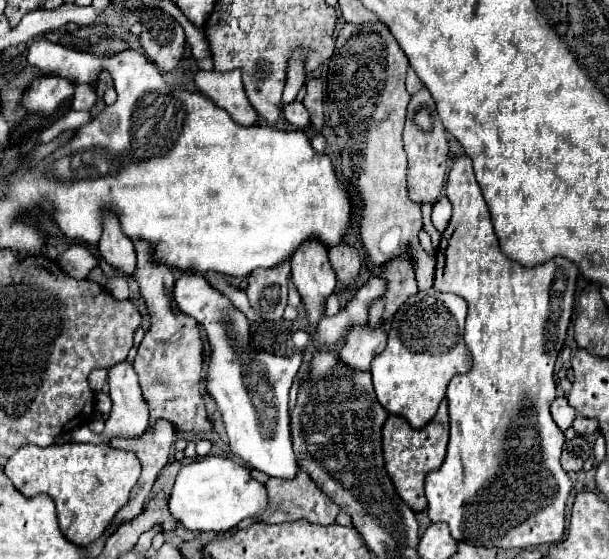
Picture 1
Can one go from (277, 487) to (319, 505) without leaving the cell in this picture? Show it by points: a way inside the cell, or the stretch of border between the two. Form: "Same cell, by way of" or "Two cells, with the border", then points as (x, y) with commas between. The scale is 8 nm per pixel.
Same cell, by way of (320, 499)

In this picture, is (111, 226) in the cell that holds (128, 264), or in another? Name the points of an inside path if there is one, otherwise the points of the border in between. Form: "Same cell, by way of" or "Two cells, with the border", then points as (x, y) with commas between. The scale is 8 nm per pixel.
Same cell, by way of (117, 251)

